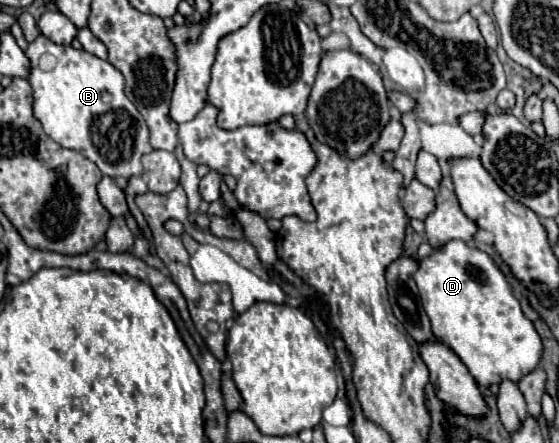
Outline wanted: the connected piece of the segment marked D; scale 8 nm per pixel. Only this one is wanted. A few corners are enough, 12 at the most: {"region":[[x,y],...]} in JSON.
{"region":[[448,241],[414,273],[436,339],[480,389],[542,339],[494,259]]}

